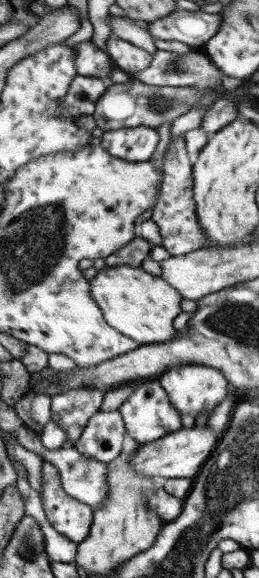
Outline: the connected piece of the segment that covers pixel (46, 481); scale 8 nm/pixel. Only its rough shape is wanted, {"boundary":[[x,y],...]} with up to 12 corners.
{"boundary":[[41,469],[46,518],[73,543],[88,535],[93,508],[61,487],[59,469]]}

